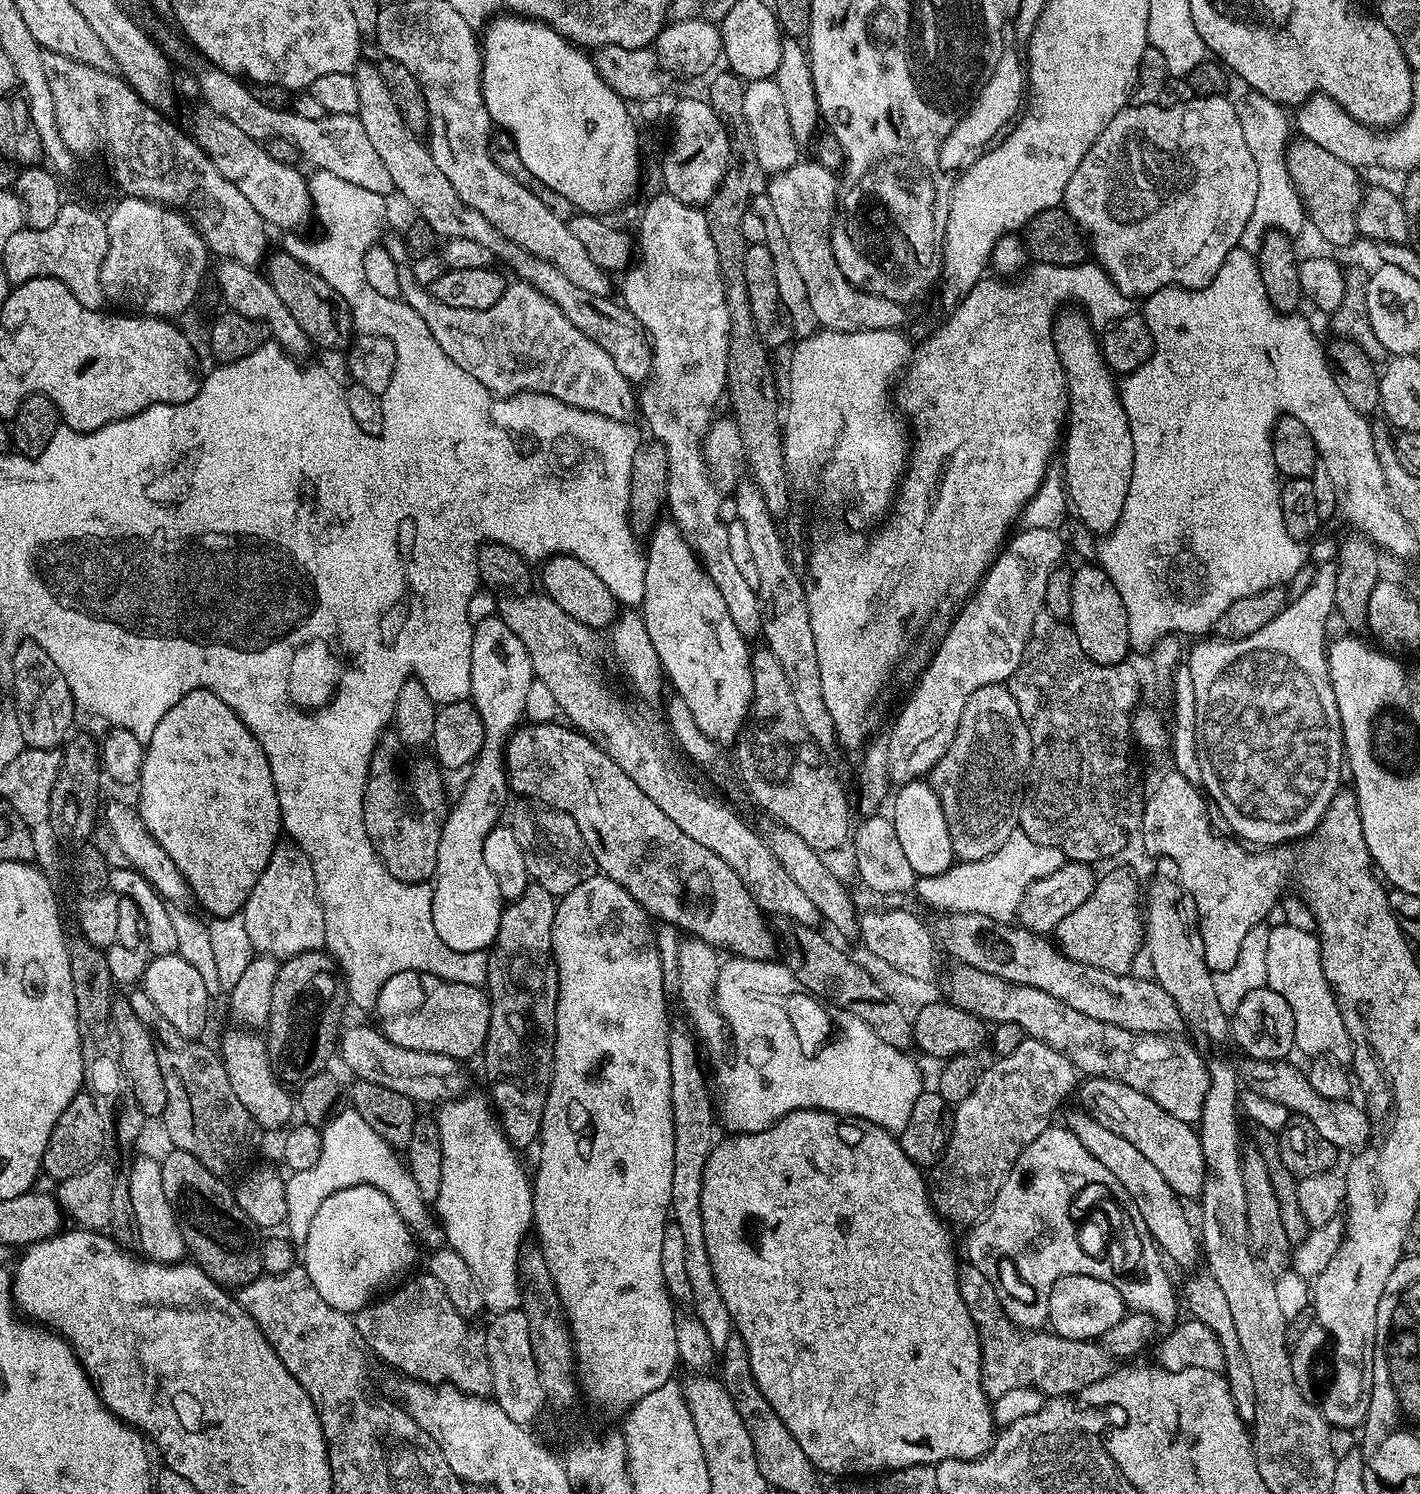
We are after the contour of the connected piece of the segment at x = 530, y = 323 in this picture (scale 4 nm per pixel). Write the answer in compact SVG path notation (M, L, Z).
M409 261L400 263L394 276L399 299L426 322L443 353L493 395L546 393L567 405L624 423L637 415L638 398L633 385L611 361L610 354L578 330L556 303L528 283L509 283L502 298L486 310L465 310L438 302L414 278Z

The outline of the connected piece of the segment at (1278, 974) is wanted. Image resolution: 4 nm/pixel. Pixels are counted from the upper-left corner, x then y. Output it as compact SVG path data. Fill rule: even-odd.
M1280 924L1269 927L1266 942L1266 978L1267 987L1274 989L1286 1002L1290 1002L1290 1010L1294 1014L1295 1051L1309 1058L1327 1058L1341 1066L1352 1063L1352 1043L1346 1034L1346 1026L1342 1022L1342 1014L1338 1010L1336 994L1332 985L1326 982L1326 974L1322 970L1322 954L1320 953L1320 938L1315 931L1307 932L1296 924Z

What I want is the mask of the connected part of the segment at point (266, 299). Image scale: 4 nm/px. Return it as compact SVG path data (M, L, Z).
M220 260L216 268L216 284L220 287L220 292L224 295L224 300L231 311L242 314L251 320L258 320L270 333L271 339L279 344L289 356L293 358L304 358L310 349L308 335L298 326L294 314L286 310L286 302L274 294L274 288L269 283L267 275L255 267L240 264L236 260Z

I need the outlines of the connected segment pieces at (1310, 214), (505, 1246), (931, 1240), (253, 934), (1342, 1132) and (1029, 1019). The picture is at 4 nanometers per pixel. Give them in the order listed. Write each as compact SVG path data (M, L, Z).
M1303 138L1291 141L1288 169L1304 203L1307 223L1316 227L1317 234L1336 248L1344 248L1352 239L1357 239L1356 215L1360 209L1362 195L1361 173L1342 162L1342 158L1334 158L1334 154L1322 150L1322 146Z
M465 1094L458 1100L439 1105L437 1112L440 1113L434 1116L442 1142L442 1186L434 1201L434 1212L444 1230L447 1247L462 1254L466 1266L470 1266L474 1282L478 1282L478 1290L482 1290L485 1309L492 1314L514 1312L520 1308L520 1275L516 1273L516 1266L520 1263L524 1234L533 1227L532 1182L515 1156L513 1145L504 1136L489 1101L472 1095Z
M807 1108L786 1114L774 1126L761 1132L742 1132L725 1135L725 1140L713 1143L710 1158L706 1158L706 1170L702 1174L702 1226L706 1234L706 1254L710 1254L710 1266L714 1270L714 1282L718 1282L718 1291L722 1294L722 1302L726 1302L726 1310L732 1315L734 1332L741 1336L746 1344L746 1354L749 1355L750 1370L758 1390L770 1402L774 1414L782 1418L782 1426L794 1434L794 1442L802 1446L802 1454L810 1458L810 1462L821 1474L829 1472L832 1478L868 1478L873 1474L883 1474L897 1468L909 1468L919 1464L940 1464L943 1460L978 1460L992 1449L993 1439L998 1431L992 1418L992 1404L982 1390L980 1377L980 1343L978 1330L974 1326L974 1318L970 1318L970 1310L966 1310L966 1302L962 1302L962 1294L958 1286L956 1269L958 1259L952 1249L952 1236L949 1225L941 1220L932 1207L932 1199L928 1197L928 1186L925 1173L919 1164L910 1162L902 1150L899 1139L893 1133L879 1128L865 1120L853 1116L835 1116L833 1112L822 1112L819 1108Z
M291 842L277 843L275 850L270 854L270 860L266 862L266 870L258 878L254 890L250 890L242 915L246 934L250 934L252 947L259 955L287 958L303 952L318 952L325 947L324 911L314 882L314 866L310 866L310 858L303 848Z
M1249 1058L1241 1059L1241 1064L1238 1064L1238 1072L1251 1091L1262 1094L1266 1098L1270 1098L1270 1102L1278 1102L1282 1106L1286 1106L1289 1113L1295 1114L1301 1120L1308 1120L1316 1127L1317 1130L1325 1136L1328 1141L1334 1142L1337 1150L1344 1150L1344 1148L1352 1148L1351 1150L1359 1150L1369 1143L1370 1137L1373 1135L1374 1129L1372 1127L1371 1119L1363 1107L1360 1108L1356 1104L1352 1104L1351 1099L1345 1100L1331 1100L1328 1097L1323 1097L1314 1090L1313 1086L1308 1081L1307 1075L1303 1071L1299 1072L1294 1065L1288 1064L1287 1059L1282 1060L1252 1060Z
M957 963L955 967L948 976L947 999L957 1008L981 1022L993 1020L996 1024L1017 1024L1025 1037L1046 1042L1046 1046L1066 1054L1066 1058L1074 1062L1077 1073L1134 1086L1134 1090L1158 1102L1166 1114L1174 1114L1174 1118L1190 1125L1199 1121L1200 1111L1206 1102L1206 1090L1210 1086L1208 1065L1205 1057L1200 1057L1186 1041L1180 1040L1184 1038L1122 1030L1122 1026L1098 1022L1098 1018L1078 1014L1074 1006L1058 1002L1058 998L1046 994L1046 990L1012 984L1009 980L974 970L962 963Z

